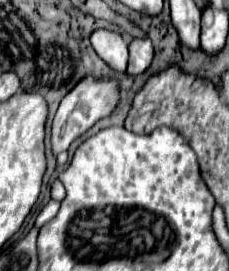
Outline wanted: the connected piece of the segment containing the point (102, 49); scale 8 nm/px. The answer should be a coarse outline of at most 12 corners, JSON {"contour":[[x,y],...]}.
{"contour":[[96,29],[96,53],[116,71],[126,71],[128,45],[118,31]]}

